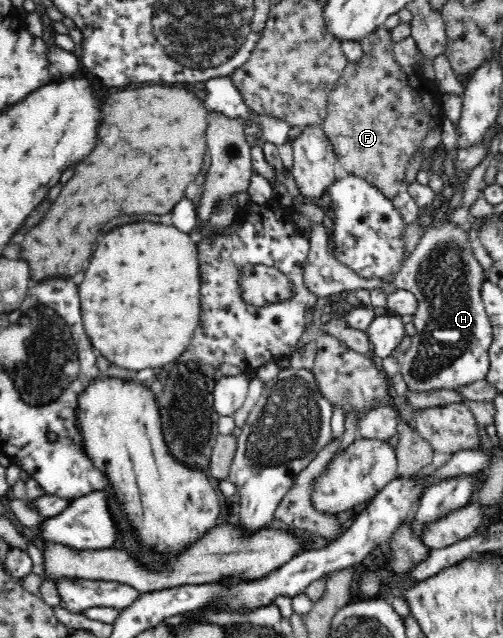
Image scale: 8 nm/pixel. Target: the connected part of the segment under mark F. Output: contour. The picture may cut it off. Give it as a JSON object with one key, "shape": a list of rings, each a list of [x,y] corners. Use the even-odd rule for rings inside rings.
{"shape":[[[384,27],[368,34],[361,41],[363,52],[356,62],[348,61],[343,68],[338,84],[328,98],[327,115],[322,122],[323,131],[332,143],[338,163],[346,172],[372,183],[390,200],[398,194],[406,166],[420,150],[428,132],[441,127],[444,112],[439,87],[420,73],[400,65],[393,53],[394,45],[391,35]]]}

